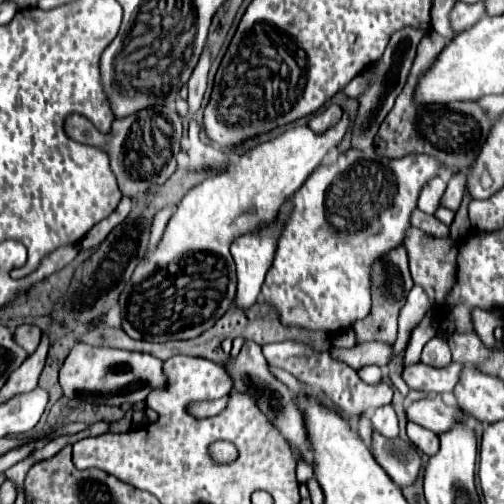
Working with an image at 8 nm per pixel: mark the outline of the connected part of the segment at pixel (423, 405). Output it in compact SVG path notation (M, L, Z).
M429 395L425 399L411 403L405 409L405 415L407 415L407 421L419 423L421 427L433 433L443 433L443 431L449 431L461 419L463 413L459 407L447 407L441 401L441 395Z

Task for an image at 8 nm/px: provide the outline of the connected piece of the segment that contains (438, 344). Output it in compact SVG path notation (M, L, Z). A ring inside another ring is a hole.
M433 337L431 341L427 341L427 345L421 351L421 363L443 369L451 363L451 351L447 347L445 339L437 339Z

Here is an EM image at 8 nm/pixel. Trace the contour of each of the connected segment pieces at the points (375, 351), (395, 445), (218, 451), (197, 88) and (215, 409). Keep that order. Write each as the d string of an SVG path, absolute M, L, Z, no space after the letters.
M383 341L357 343L351 349L331 347L331 351L333 351L335 357L341 357L347 365L351 365L355 371L359 371L361 367L367 367L367 365L385 367L391 361L391 355L393 355L393 347L383 343Z
M373 429L371 451L375 461L399 487L407 487L417 479L421 471L421 459L411 443L401 441L399 437L387 439Z
M215 441L209 445L209 455L215 463L231 463L237 459L237 449L229 441Z
M205 47L203 55L201 55L201 59L199 59L189 83L187 83L187 87L189 87L187 103L189 103L189 113L191 115L199 109L199 105L203 101L203 95L205 95L205 89L207 89L207 71L209 71L209 67L211 67L211 57L209 57L209 49Z
M221 397L221 399L215 399L215 401L193 401L193 403L189 403L187 411L189 411L193 417L199 417L199 419L203 419L203 417L213 417L213 415L217 415L219 411L225 409L227 399L229 399L229 397Z

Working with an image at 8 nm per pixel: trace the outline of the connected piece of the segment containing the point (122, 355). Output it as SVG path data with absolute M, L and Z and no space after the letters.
M75 345L59 369L59 385L63 395L73 401L91 403L95 407L123 407L145 401L151 389L165 387L161 365L163 363L149 353Z

